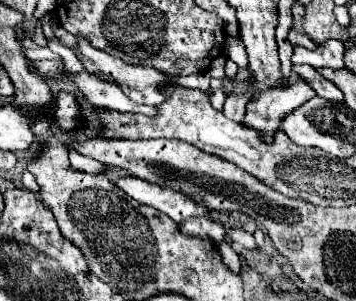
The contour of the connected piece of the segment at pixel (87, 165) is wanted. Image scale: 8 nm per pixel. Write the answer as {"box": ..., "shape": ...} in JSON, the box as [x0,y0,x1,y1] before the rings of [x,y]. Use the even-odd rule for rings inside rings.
{"box":[69,150,103,174],"shape":[[[73,150],[69,151],[69,162],[75,170],[83,170],[83,172],[89,172],[89,174],[101,174],[103,172],[103,164],[99,164],[97,160],[91,160],[87,156],[81,156]]]}

